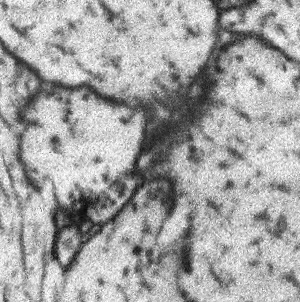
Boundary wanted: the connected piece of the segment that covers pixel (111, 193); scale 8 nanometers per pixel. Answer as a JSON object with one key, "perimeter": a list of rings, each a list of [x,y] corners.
{"perimeter":[[[43,82],[35,99],[27,103],[20,113],[25,131],[21,137],[21,161],[28,178],[38,185],[49,179],[55,187],[55,201],[61,210],[69,211],[69,219],[79,225],[86,219],[92,223],[105,223],[113,219],[129,202],[137,189],[139,171],[135,169],[137,155],[145,141],[145,111],[141,107],[127,107],[125,103],[97,95],[89,87],[67,89],[53,83]]]}

